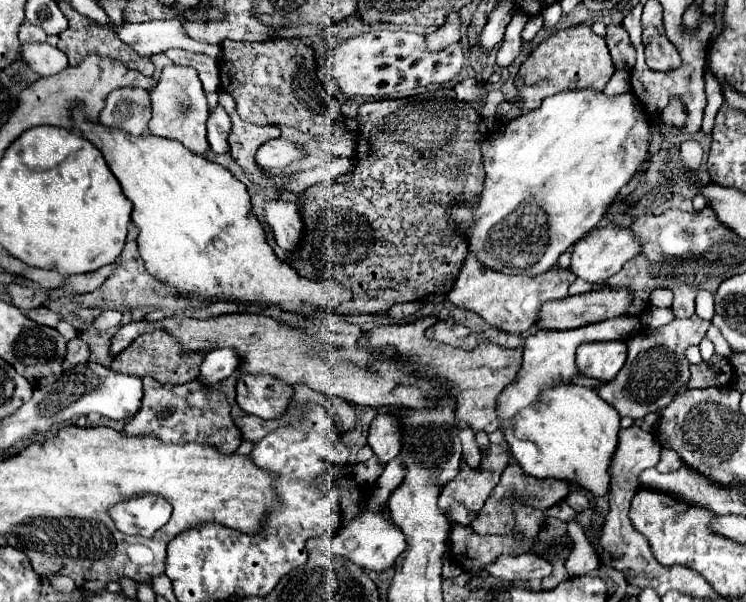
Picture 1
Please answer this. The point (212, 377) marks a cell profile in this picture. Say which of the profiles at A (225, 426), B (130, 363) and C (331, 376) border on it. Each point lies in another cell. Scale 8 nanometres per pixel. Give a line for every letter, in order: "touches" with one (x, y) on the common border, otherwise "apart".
A: touches (205, 384)
B: touches (199, 364)
C: touches (232, 350)

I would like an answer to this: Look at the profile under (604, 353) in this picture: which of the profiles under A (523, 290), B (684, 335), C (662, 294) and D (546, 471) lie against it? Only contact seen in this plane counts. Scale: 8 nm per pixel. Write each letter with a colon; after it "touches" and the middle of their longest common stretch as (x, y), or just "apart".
A: apart
B: touches (622, 365)
C: apart
D: touches (589, 342)

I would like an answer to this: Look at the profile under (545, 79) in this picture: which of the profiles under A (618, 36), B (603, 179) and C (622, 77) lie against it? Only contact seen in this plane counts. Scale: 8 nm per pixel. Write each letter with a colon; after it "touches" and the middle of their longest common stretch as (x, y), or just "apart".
A: touches (609, 53)
B: touches (563, 92)
C: touches (608, 80)

